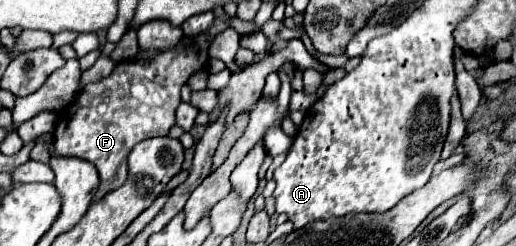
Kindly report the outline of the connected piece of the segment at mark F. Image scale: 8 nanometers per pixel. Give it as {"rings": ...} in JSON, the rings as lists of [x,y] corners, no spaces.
{"rings":[[[230,16],[214,18],[214,24],[204,34],[182,38],[176,46],[152,52],[140,51],[136,63],[123,61],[116,64],[110,78],[82,88],[82,94],[72,106],[72,114],[66,124],[66,116],[54,130],[54,148],[60,156],[76,156],[92,162],[100,172],[100,192],[94,200],[100,200],[110,190],[120,188],[128,176],[128,154],[132,148],[148,138],[166,136],[174,122],[174,112],[180,104],[180,88],[188,78],[208,66],[208,48],[212,40],[230,28]]]}

